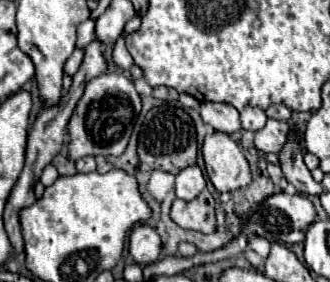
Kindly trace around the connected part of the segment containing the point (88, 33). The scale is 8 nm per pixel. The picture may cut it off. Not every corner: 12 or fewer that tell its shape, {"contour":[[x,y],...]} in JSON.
{"contour":[[85,20],[77,28],[77,48],[95,40],[95,22]]}

